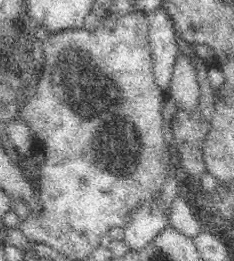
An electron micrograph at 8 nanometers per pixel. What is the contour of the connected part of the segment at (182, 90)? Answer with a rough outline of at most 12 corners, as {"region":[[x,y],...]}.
{"region":[[174,57],[168,98],[186,110],[198,103],[194,60]]}

